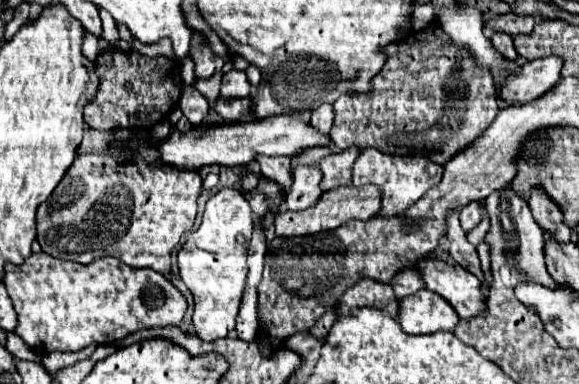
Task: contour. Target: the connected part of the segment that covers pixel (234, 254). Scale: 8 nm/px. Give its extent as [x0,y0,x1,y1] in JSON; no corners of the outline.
[177,189,253,341]

